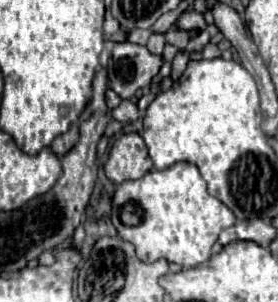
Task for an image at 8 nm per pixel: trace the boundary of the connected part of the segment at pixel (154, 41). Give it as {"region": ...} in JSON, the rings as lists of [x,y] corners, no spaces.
{"region":[[[153,32],[147,42],[147,48],[155,55],[162,55],[166,44],[165,35],[158,32]]]}

